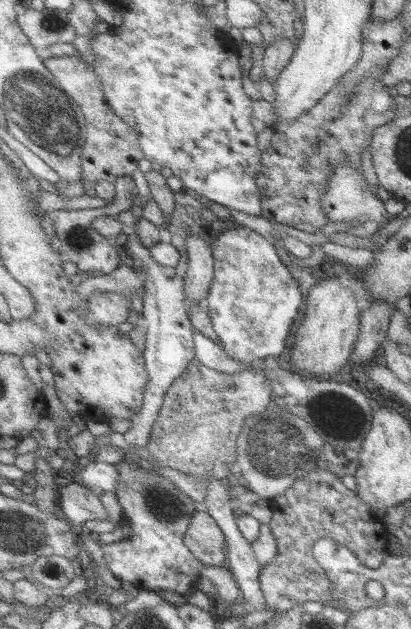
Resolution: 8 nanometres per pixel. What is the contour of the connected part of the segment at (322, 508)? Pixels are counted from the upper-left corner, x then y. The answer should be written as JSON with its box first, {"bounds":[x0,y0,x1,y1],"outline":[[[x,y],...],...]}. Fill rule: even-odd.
{"bounds":[257,465,389,613],"outline":[[[317,465],[267,502],[271,511],[268,526],[277,553],[268,565],[259,569],[257,576],[257,585],[266,609],[277,613],[310,601],[322,605],[332,601],[331,582],[325,578],[311,555],[311,544],[316,539],[331,539],[346,547],[361,565],[369,569],[381,565],[389,555],[389,533],[381,522],[380,514],[373,513],[363,501],[359,501],[355,492],[341,484],[340,477],[327,470],[318,471]]]}

